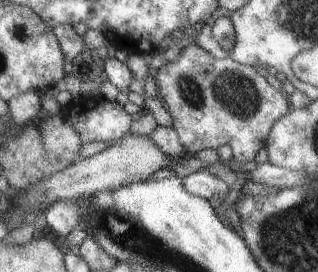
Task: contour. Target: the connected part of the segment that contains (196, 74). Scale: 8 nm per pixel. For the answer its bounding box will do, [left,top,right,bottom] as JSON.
[151,44,290,164]

